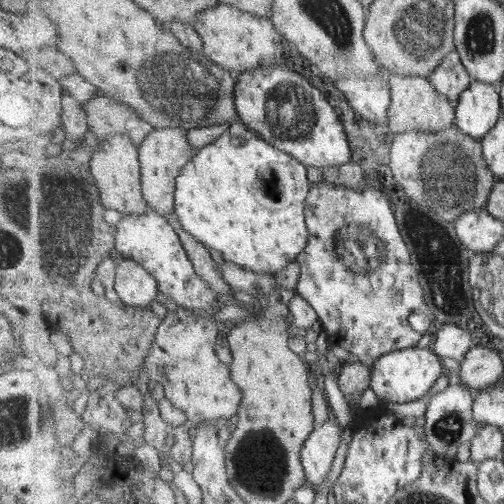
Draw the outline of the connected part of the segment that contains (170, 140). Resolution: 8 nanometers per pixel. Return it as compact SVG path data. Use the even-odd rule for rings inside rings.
M155 129L147 135L145 142L141 143L140 164L143 196L154 212L162 214L164 217L167 214L173 214L176 207L177 177L181 175L181 169L188 165L196 154L195 146L189 142L189 129Z

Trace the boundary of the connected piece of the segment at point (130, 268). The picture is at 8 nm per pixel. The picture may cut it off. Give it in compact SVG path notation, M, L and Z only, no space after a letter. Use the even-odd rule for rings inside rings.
M124 259L118 264L114 289L125 306L137 310L149 307L160 292L152 273L131 259Z

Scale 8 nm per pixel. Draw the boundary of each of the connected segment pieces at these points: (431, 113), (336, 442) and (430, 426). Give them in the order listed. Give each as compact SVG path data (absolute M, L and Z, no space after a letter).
M390 73L392 103L388 111L388 124L395 134L407 131L421 131L427 134L439 134L456 124L456 108L441 94L429 78L422 75L406 76L400 73Z
M335 420L323 421L305 441L301 452L302 465L305 469L305 480L317 490L327 479L335 454L343 442L343 429Z
M463 384L448 385L446 389L435 394L429 400L425 412L427 419L425 435L427 435L427 441L432 446L436 457L454 461L457 448L463 443L470 443L477 436L480 424L477 424L477 419L473 415L475 393Z

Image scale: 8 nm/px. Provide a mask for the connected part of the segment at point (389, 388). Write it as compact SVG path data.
M417 347L385 354L371 366L373 377L369 395L384 398L387 402L395 402L395 404L407 404L407 402L413 402L419 398L423 399L427 397L429 390L435 386L439 377L446 372L442 359L427 348Z

